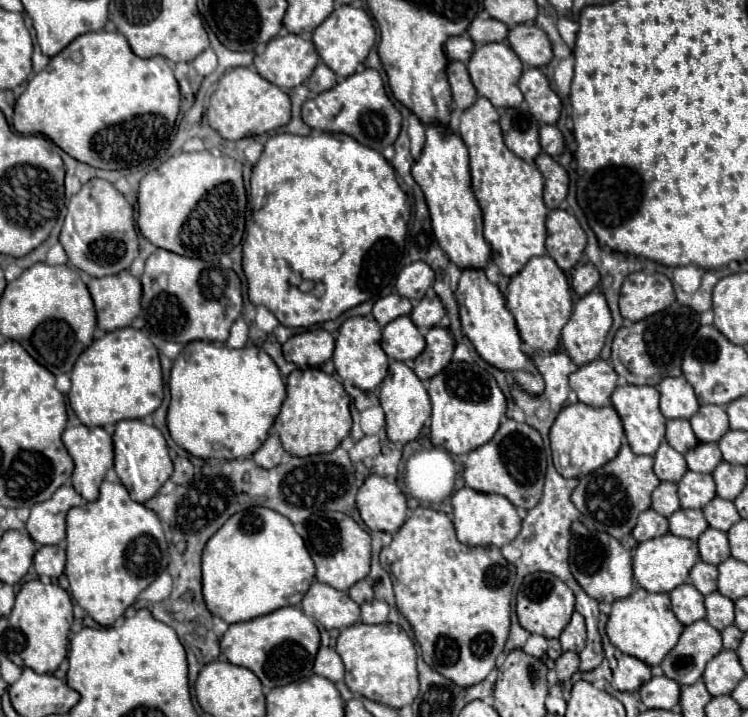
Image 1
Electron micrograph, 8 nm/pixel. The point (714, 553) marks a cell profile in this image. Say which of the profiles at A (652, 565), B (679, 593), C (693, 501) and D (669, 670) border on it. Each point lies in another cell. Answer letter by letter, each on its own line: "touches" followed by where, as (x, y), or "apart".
A: touches (697, 549)
B: apart
C: apart
D: apart

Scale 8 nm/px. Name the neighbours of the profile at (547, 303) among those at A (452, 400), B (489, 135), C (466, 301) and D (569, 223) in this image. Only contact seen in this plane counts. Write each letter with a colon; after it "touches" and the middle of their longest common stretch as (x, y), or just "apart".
A: apart
B: touches (526, 263)
C: touches (513, 317)
D: touches (556, 263)

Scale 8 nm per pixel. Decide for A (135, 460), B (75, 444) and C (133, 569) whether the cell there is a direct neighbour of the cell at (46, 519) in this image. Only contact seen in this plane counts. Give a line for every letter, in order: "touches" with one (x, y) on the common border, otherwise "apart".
A: apart
B: touches (80, 495)
C: touches (65, 519)

